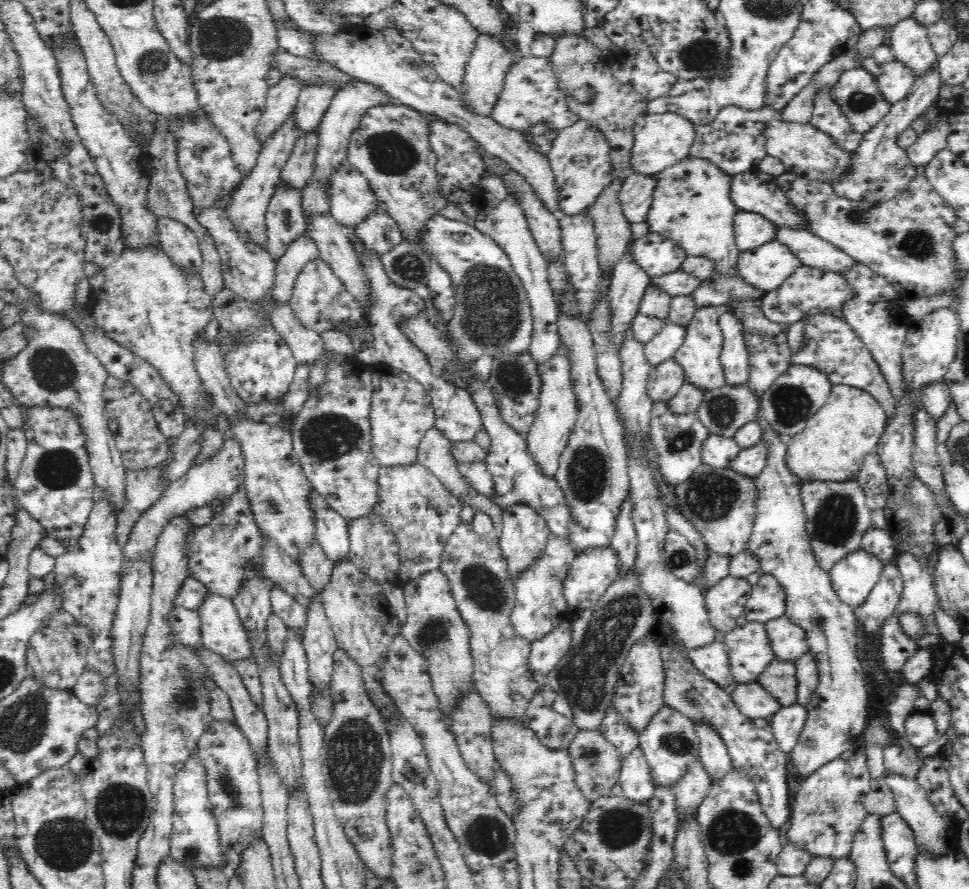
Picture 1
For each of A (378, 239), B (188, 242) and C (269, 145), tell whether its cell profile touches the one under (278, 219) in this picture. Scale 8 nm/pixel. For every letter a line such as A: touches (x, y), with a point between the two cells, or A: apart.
A: apart
B: apart
C: touches (267, 207)

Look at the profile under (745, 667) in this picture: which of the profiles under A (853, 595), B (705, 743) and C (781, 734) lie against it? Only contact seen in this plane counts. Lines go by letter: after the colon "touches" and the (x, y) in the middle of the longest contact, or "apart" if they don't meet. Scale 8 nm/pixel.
A: apart
B: apart
C: apart

